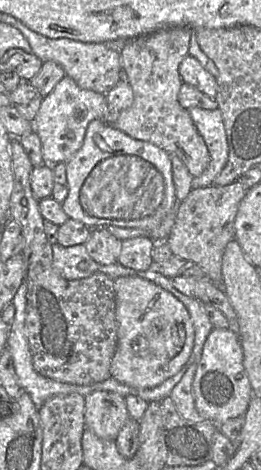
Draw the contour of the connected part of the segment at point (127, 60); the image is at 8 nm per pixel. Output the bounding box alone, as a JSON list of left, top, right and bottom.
[108,27,210,177]

